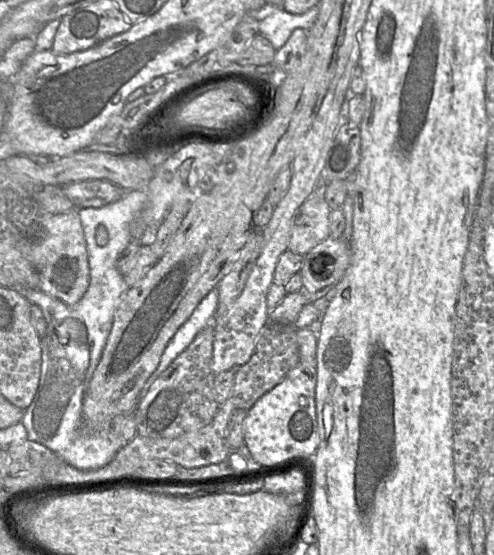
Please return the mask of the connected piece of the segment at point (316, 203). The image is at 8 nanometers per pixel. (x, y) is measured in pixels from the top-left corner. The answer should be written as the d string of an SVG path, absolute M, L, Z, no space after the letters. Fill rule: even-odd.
M311 195L293 217L288 250L305 256L325 241L330 236L330 213L325 198Z

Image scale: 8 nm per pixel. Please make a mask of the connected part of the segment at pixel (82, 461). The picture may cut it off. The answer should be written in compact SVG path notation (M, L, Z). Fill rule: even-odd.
M131 191L105 206L78 209L88 253L90 283L83 298L75 306L69 306L40 289L7 287L41 307L47 321L47 331L42 338L39 387L21 420L28 432L28 439L49 448L79 470L95 470L107 465L128 443L123 437L109 438L100 429L84 421L82 406L85 392L110 334L115 310L129 288L117 269L117 260L134 241L133 224L147 202L145 191ZM100 226L105 228L108 236L104 246L98 245L96 241Z

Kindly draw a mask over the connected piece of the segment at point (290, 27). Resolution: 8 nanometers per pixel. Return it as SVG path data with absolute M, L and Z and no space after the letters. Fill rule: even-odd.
M318 6L300 15L288 13L282 7L264 8L263 15L259 17L259 33L270 41L275 50L279 50L295 29L308 32L313 27L318 14Z

